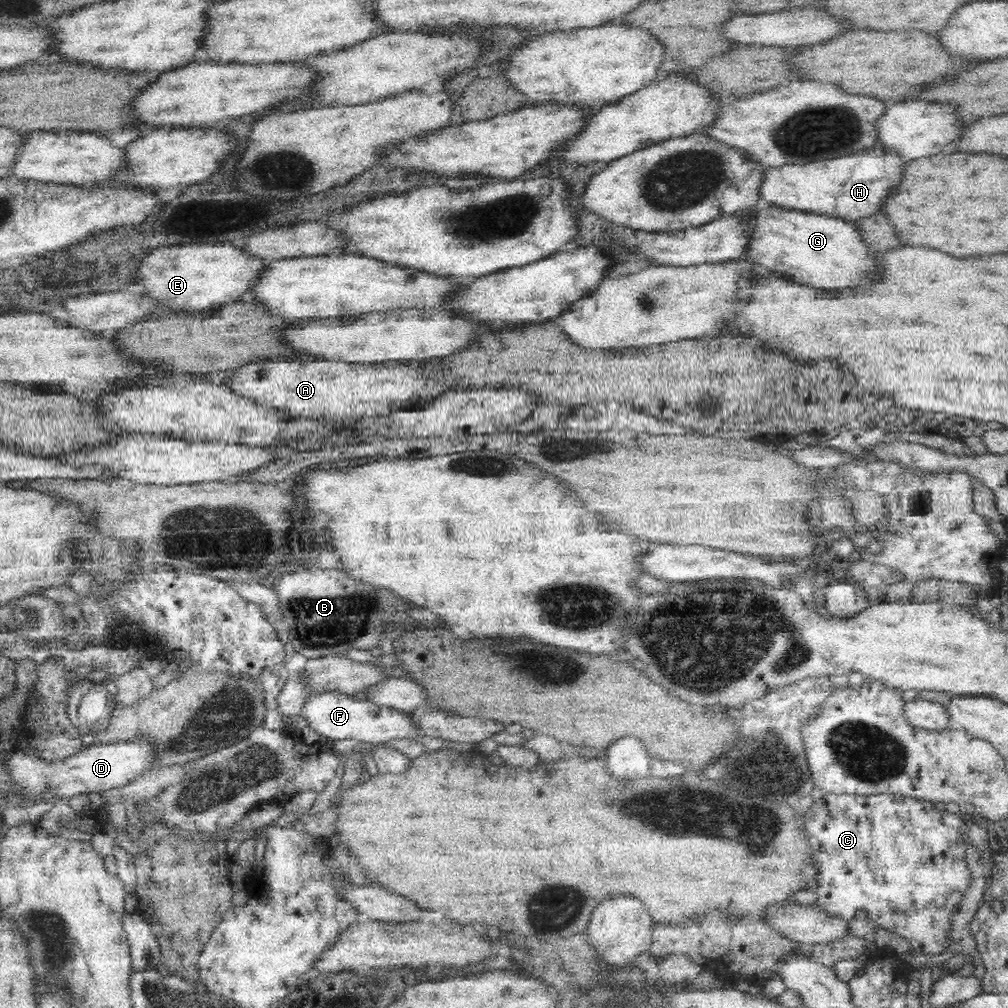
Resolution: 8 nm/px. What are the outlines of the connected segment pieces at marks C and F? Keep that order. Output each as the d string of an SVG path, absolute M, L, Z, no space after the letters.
M826 793L822 798L816 799L813 805L809 807L805 813L804 819L807 820L806 828L808 831L808 839L814 856L820 865L820 876L818 886L813 891L818 895L818 900L814 906L818 906L824 911L828 911L830 915L838 916L844 920L854 919L857 910L866 910L868 918L872 921L875 928L884 928L888 931L897 933L906 941L911 942L911 952L921 954L942 954L948 944L950 944L950 936L948 932L952 932L952 924L954 924L954 916L960 914L958 906L962 906L962 900L966 896L966 892L972 886L972 872L966 864L966 848L968 841L965 831L954 826L948 826L942 819L944 813L934 808L932 801L915 799L908 796L896 795L888 793L887 795L856 795L851 793Z
M318 692L310 696L304 704L304 717L309 721L309 727L313 728L320 736L328 740L354 739L355 742L366 742L374 746L389 744L389 740L420 740L424 736L424 730L419 722L415 721L412 714L401 712L388 705L374 703L360 695L347 695L344 693Z

